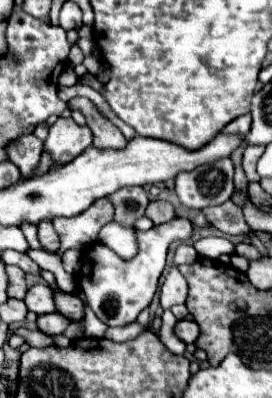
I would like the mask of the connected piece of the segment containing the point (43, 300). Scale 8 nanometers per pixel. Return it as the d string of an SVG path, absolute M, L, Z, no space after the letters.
M38 283L34 287L28 289L24 303L30 311L34 311L36 315L42 313L54 313L56 311L56 303L54 303L54 293L46 283Z

